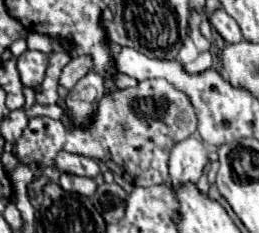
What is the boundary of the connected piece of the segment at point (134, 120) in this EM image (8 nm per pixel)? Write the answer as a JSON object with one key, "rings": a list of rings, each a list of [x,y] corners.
{"rings":[[[147,79],[145,83],[139,83],[133,89],[121,89],[117,95],[105,95],[99,103],[97,109],[97,119],[91,123],[91,127],[69,127],[65,131],[65,125],[55,119],[47,117],[35,117],[29,119],[27,129],[23,131],[21,139],[17,141],[17,157],[23,161],[23,165],[29,163],[39,163],[41,167],[51,167],[53,159],[59,151],[69,151],[85,157],[95,157],[105,161],[105,165],[121,175],[127,183],[131,185],[159,185],[159,183],[169,183],[169,173],[167,173],[167,163],[169,163],[169,153],[175,143],[185,141],[197,131],[197,115],[193,111],[193,105],[181,91],[177,91],[167,79]]]}

